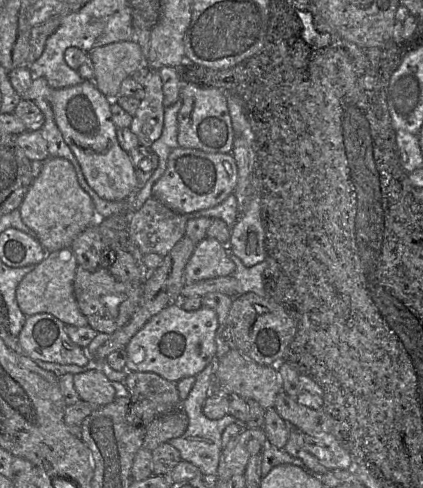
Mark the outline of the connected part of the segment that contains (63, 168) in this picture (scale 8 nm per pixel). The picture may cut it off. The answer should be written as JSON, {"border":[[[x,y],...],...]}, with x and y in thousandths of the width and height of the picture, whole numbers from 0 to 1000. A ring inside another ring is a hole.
{"border":[[[149,324],[102,332],[95,359],[80,367],[45,432],[57,459],[78,471],[111,516],[168,508],[173,492],[206,465],[229,461],[229,434],[215,404],[189,381],[173,338]]]}

